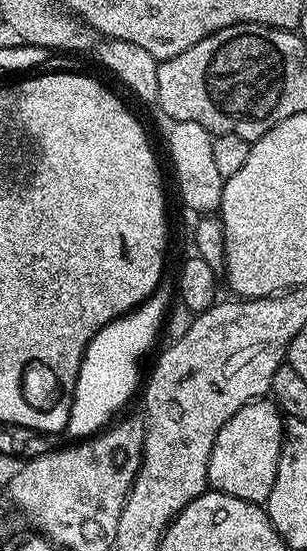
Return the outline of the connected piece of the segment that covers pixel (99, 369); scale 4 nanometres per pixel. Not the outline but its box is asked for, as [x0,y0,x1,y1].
[65,279,174,439]

